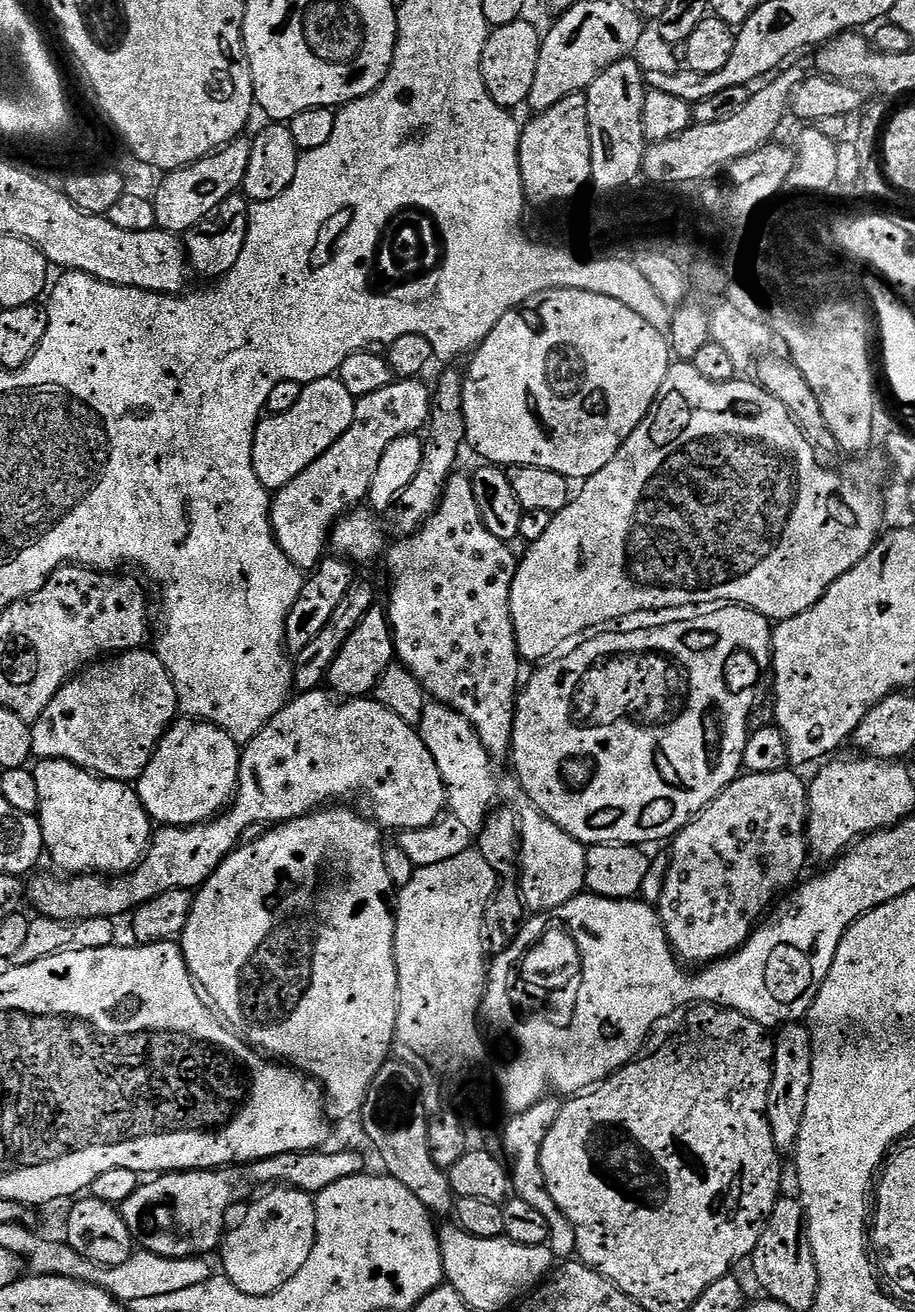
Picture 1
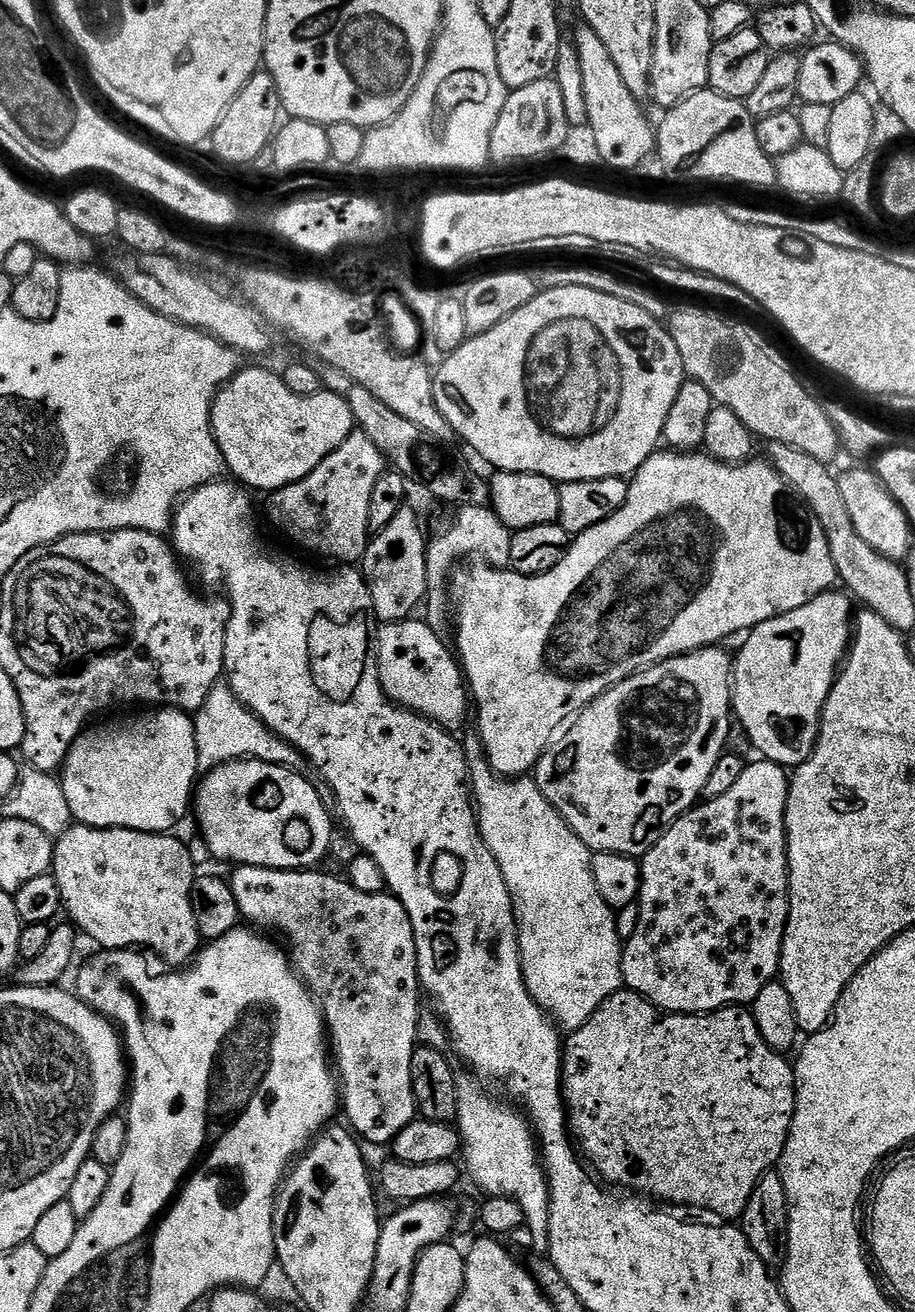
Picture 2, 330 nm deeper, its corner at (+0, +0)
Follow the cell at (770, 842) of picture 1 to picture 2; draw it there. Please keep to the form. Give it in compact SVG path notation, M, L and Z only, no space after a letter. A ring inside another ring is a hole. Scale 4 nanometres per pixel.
M759 759L749 763L742 778L734 782L731 790L726 790L722 798L704 800L679 816L662 834L662 838L640 860L640 898L638 901L638 926L634 934L623 941L625 985L631 991L644 997L653 1006L665 1014L703 1014L717 1012L719 1008L748 1006L762 986L773 983L780 970L780 951L784 941L784 927L788 921L788 831L784 825L784 811L788 808L789 773L784 765L775 764L773 760Z

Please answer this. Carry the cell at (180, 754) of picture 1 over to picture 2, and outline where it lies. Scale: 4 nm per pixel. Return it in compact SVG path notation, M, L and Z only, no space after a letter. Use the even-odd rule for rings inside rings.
M232 760L228 764L219 764L216 768L211 769L207 773L208 776L199 781L198 787L195 789L194 792L194 816L196 812L196 820L198 823L200 823L200 832L199 835L202 837L204 841L204 847L207 849L208 852L212 851L214 855L217 856L220 860L229 860L229 865L232 866L247 866L250 868L282 868L285 870L312 870L317 867L316 864L319 862L320 859L323 858L324 855L328 852L328 847L332 844L332 820L334 824L334 816L333 813L330 811L329 805L328 808L326 805L324 805L324 800L322 797L320 797L320 792L318 789L315 788L314 785L311 784L310 781L307 780L304 776L299 776L301 773L299 771L293 770L291 768L283 768L282 766L278 766L277 764L267 764L266 762L262 762L261 760Z

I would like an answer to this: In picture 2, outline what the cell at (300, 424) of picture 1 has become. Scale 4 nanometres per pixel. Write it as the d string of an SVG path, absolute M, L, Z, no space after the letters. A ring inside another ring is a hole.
M264 368L237 371L212 399L212 433L218 442L225 469L229 473L232 471L231 475L243 487L249 490L257 488L263 494L277 492L279 488L306 478L306 474L310 474L310 470L314 470L314 466L318 466L318 462L322 462L326 454L338 450L338 446L346 442L353 430L350 406L346 406L346 402L338 394L321 390L312 396L299 396L294 394L294 390L290 390L290 386L286 386L283 375L276 373L275 376Z

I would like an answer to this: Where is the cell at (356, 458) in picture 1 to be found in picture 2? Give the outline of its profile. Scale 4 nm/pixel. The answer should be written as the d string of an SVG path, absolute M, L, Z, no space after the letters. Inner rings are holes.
M353 430L306 478L271 493L268 500L268 516L297 544L316 556L329 556L352 566L363 561L368 548L370 533L370 494L386 470L382 450L366 438L366 434Z

